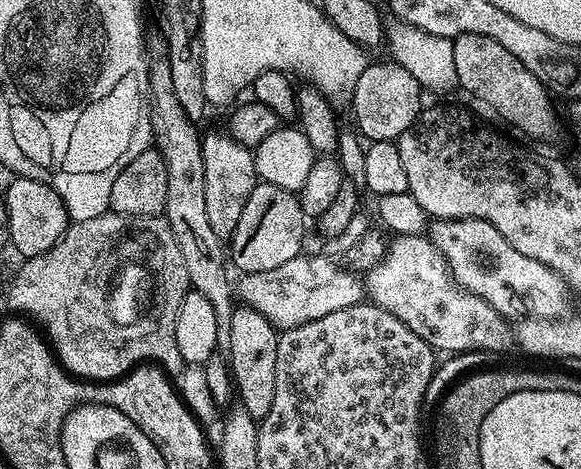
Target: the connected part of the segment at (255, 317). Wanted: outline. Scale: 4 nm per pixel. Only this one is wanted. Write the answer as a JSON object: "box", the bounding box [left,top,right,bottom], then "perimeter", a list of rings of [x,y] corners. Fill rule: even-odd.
{"box":[227,305,278,420],"perimeter":[[[242,305],[234,309],[229,321],[231,344],[227,351],[227,366],[231,371],[231,382],[239,404],[255,420],[260,420],[271,412],[271,400],[275,400],[275,352],[277,351],[278,331],[263,315],[251,307]]]}

